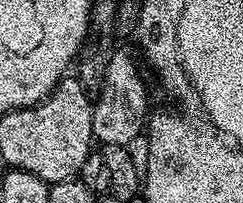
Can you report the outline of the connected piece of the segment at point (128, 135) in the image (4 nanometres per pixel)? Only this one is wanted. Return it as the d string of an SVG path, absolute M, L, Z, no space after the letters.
M121 49L114 50L107 65L105 80L93 104L93 137L101 145L129 147L137 138L142 138L150 114L149 95L141 80L141 71L133 64L133 59Z

